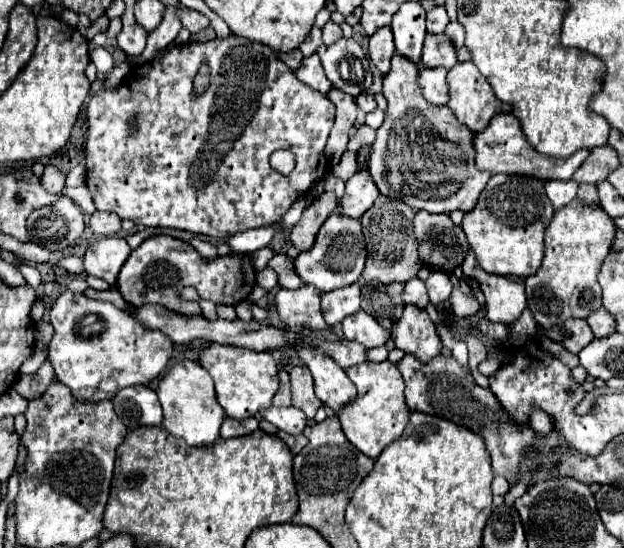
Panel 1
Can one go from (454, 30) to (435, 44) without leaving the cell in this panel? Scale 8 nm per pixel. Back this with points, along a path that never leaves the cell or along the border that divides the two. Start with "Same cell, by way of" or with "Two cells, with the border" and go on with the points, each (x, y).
Two cells, with the border (444, 32), (450, 38), (450, 41), (452, 41), (454, 49), (457, 52)

